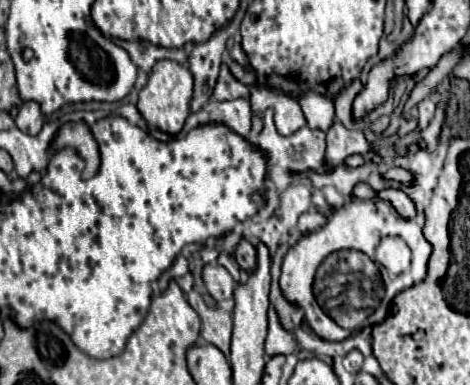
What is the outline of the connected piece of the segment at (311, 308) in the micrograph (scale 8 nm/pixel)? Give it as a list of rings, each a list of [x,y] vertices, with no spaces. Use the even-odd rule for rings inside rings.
[[[379,197],[369,199],[369,201],[361,201],[361,199],[353,199],[349,203],[345,203],[343,207],[339,207],[329,219],[327,225],[323,225],[317,231],[311,233],[303,233],[301,239],[287,251],[285,259],[283,259],[283,271],[281,271],[281,291],[285,295],[285,299],[303,309],[305,313],[305,323],[321,337],[327,341],[343,341],[347,337],[347,329],[339,327],[331,317],[327,317],[323,313],[323,309],[317,305],[315,295],[313,295],[313,277],[317,267],[323,263],[323,259],[335,251],[341,249],[361,249],[367,257],[371,257],[375,261],[375,247],[379,243],[379,239],[383,235],[399,235],[399,237],[409,237],[409,247],[413,251],[413,263],[411,269],[407,273],[401,273],[399,277],[391,277],[385,275],[385,299],[381,301],[381,305],[377,307],[375,313],[375,323],[381,323],[391,307],[391,301],[397,293],[409,289],[411,285],[417,285],[419,281],[423,281],[425,273],[427,273],[427,261],[431,255],[431,245],[427,243],[427,239],[421,233],[421,227],[411,221],[411,219],[403,219],[397,215],[397,211],[387,203],[381,201]]]

